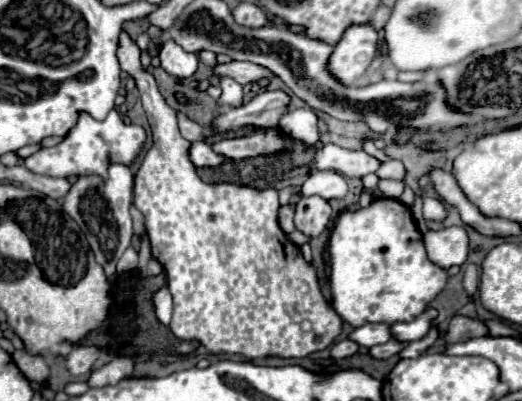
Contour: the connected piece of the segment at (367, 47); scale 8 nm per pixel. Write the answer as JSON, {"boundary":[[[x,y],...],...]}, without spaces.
{"boundary":[[[370,21],[348,27],[328,59],[328,71],[338,83],[352,87],[376,57],[376,47],[378,31]]]}

